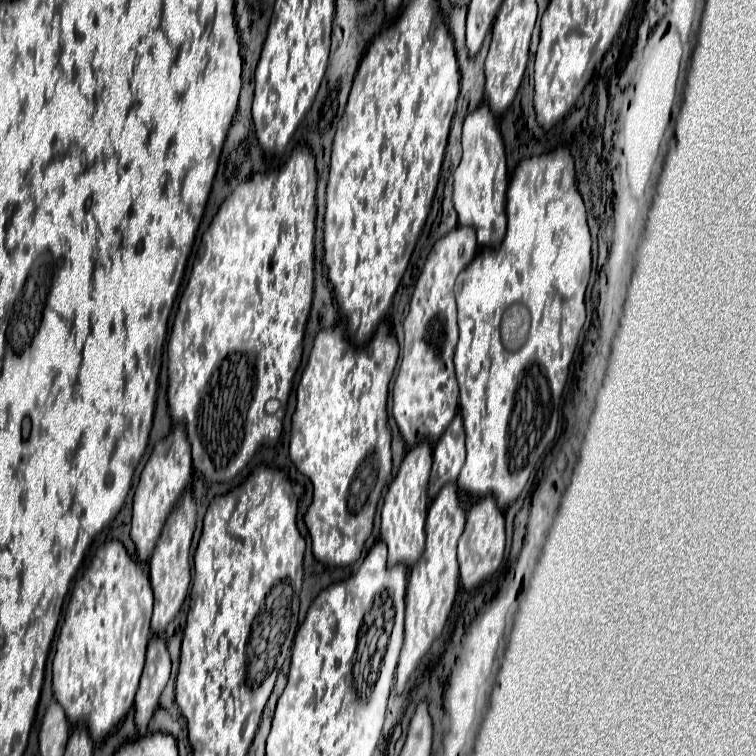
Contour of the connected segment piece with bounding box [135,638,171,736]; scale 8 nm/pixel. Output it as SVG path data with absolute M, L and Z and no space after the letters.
M153 638L147 648L147 662L135 698L135 724L141 736L147 734L149 720L159 706L159 696L169 680L171 658L163 638Z

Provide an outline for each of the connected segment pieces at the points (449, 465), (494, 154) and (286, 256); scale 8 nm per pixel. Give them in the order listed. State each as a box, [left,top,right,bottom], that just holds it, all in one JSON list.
[[429,414,465,498],[453,102,507,248],[167,146,317,482]]

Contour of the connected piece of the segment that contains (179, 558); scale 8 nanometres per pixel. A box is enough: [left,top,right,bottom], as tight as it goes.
[149,490,195,634]

